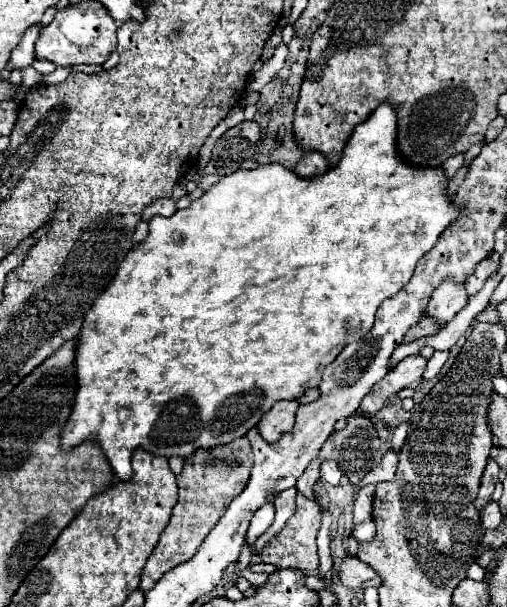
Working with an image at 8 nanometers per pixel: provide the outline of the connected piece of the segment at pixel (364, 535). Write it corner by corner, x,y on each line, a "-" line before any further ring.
365,520
361,524
355,526
353,530
353,536
357,538
357,542
365,542
365,540
371,540
371,536
375,534
375,524
371,520

